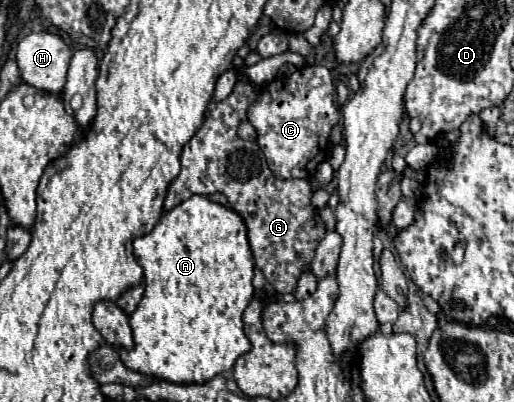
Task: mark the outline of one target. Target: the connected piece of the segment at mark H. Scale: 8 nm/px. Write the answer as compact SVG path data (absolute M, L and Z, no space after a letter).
M48 31L30 33L28 37L24 37L20 41L18 51L16 51L16 61L18 61L20 73L22 73L22 81L26 81L28 85L34 85L36 89L48 91L48 93L62 93L70 57L72 57L72 51L70 51L68 43L60 35L48 33Z

